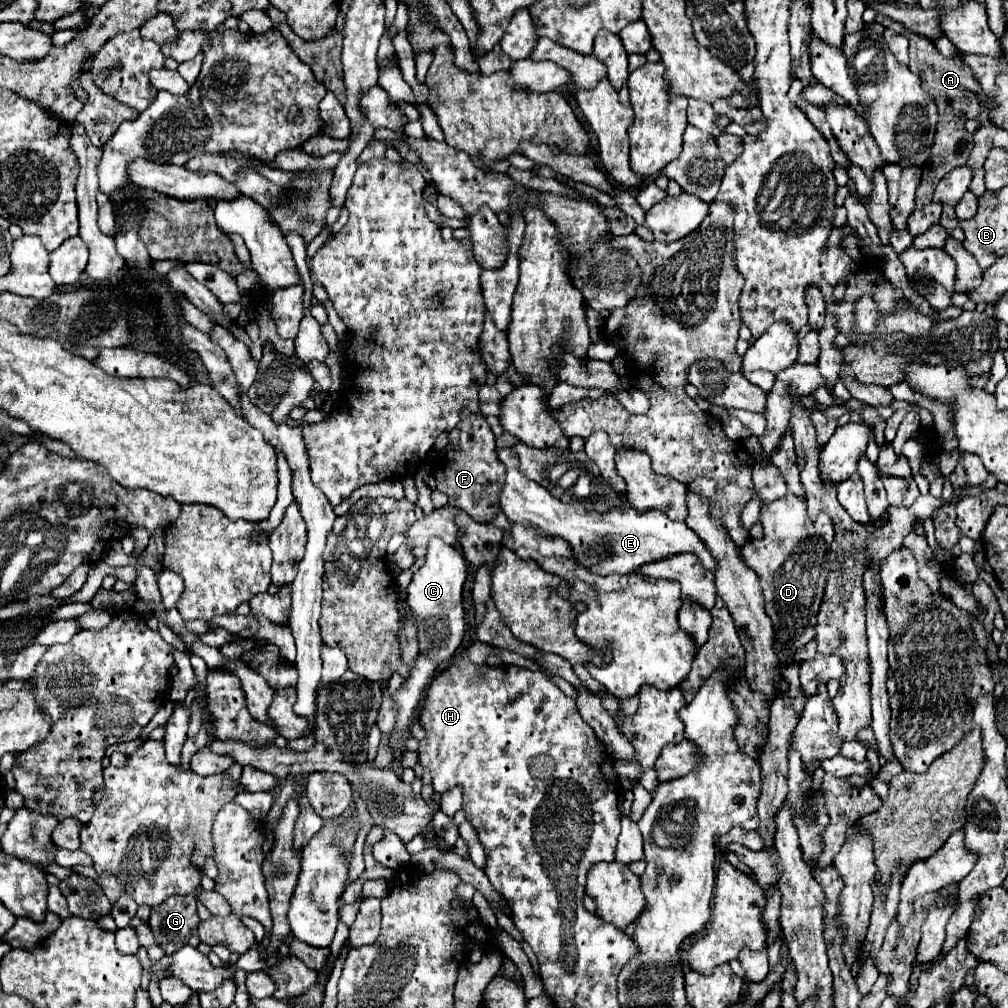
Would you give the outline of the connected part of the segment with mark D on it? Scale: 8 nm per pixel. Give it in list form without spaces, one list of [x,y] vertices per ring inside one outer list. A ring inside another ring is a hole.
[[[786,494],[784,498],[766,504],[760,520],[764,526],[764,538],[754,542],[748,540],[738,550],[746,566],[752,568],[760,578],[766,612],[774,626],[774,650],[778,654],[780,668],[780,682],[776,682],[776,690],[786,692],[788,680],[782,676],[782,668],[796,662],[796,650],[816,636],[816,614],[822,602],[824,582],[830,574],[826,556],[834,538],[834,528],[826,514],[820,514],[818,520],[812,522],[806,512],[806,500],[796,498],[794,494]]]

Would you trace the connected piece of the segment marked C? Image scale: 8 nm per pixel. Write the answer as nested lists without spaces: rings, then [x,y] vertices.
[[[432,538],[426,554],[426,564],[414,574],[408,586],[408,606],[418,624],[418,644],[424,654],[436,654],[436,664],[448,662],[458,648],[466,632],[464,606],[462,606],[462,586],[466,580],[464,556],[452,546],[444,544],[440,538]]]

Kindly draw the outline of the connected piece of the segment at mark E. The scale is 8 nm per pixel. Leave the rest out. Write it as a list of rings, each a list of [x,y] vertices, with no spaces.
[[[502,448],[498,450],[500,460],[504,462],[508,476],[506,484],[500,492],[500,506],[502,512],[508,516],[512,524],[526,524],[540,532],[540,536],[548,538],[562,538],[568,542],[576,562],[598,576],[610,576],[610,574],[632,574],[638,572],[640,566],[648,562],[656,562],[660,558],[670,558],[672,554],[686,554],[692,552],[700,558],[704,568],[716,570],[716,562],[704,542],[692,534],[692,530],[684,522],[672,522],[666,514],[660,514],[660,510],[648,510],[648,514],[640,514],[638,510],[632,510],[628,502],[620,508],[612,508],[610,512],[598,514],[596,510],[588,510],[582,504],[564,504],[558,498],[554,498],[546,488],[540,484],[528,480],[520,468],[518,458],[512,450]]]

